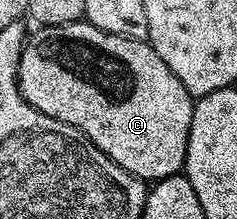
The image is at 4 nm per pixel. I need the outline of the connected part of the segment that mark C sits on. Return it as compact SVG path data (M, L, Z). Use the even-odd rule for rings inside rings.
M86 20L74 24L62 24L61 26L42 26L33 29L33 31L33 34L31 31L27 35L24 51L20 53L18 76L16 77L20 82L22 96L29 104L38 108L38 112L42 112L54 120L62 120L66 124L78 128L99 150L106 152L106 156L110 156L110 160L114 160L114 164L126 168L126 172L130 172L134 177L144 179L145 183L155 184L161 178L169 178L171 174L178 174L183 171L194 99L191 94L186 92L182 80L178 80L178 76L174 76L174 72L170 72L170 68L166 68L166 60L162 60L162 56L158 56L158 52L154 52L151 42L147 40L139 42L126 36L114 36L110 32L102 32L102 28L94 28Z

